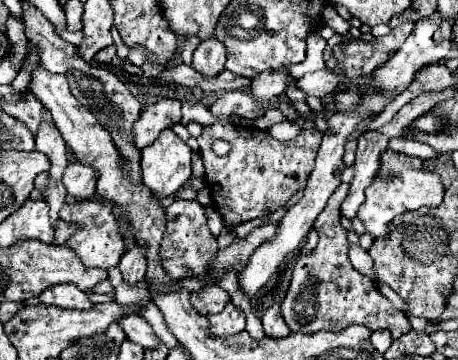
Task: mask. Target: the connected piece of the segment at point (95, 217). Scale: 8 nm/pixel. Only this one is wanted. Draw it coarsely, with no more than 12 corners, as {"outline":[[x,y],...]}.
{"outline":[[99,198],[65,203],[67,240],[85,266],[107,270],[125,252],[117,214]]}

